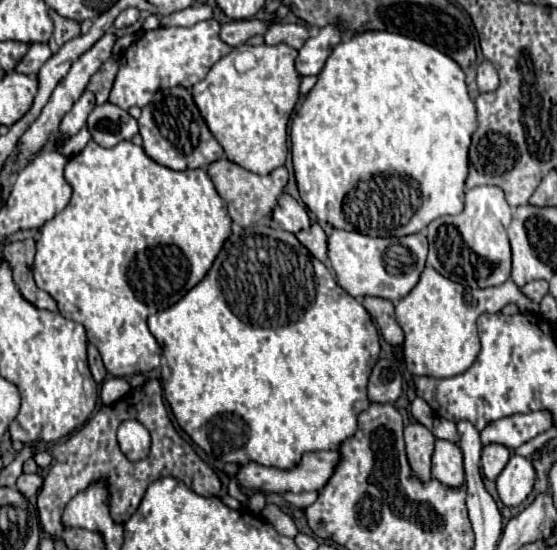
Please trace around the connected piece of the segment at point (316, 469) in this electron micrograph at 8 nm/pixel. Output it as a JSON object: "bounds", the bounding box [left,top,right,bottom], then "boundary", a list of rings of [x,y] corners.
{"bounds":[238,450,340,494],"boundary":[[[332,450],[332,452],[308,452],[290,470],[268,468],[268,466],[256,464],[256,462],[248,462],[248,464],[242,464],[240,470],[238,470],[238,484],[244,486],[244,488],[262,490],[262,492],[278,492],[278,494],[282,494],[282,492],[306,492],[306,490],[316,490],[318,492],[330,480],[338,460],[340,460],[340,454],[336,450]]]}

